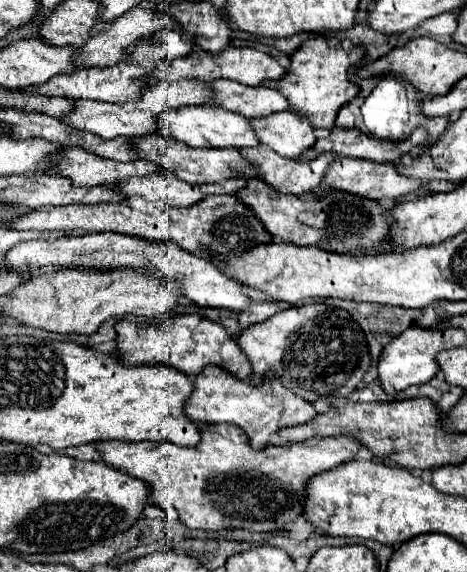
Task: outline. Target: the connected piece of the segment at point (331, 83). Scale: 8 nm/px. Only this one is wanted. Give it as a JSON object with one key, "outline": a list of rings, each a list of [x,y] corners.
{"outline":[[[312,37],[290,55],[290,67],[286,75],[280,81],[274,81],[272,87],[278,89],[288,99],[290,111],[306,117],[314,129],[332,129],[338,109],[348,101],[352,101],[360,91],[354,83],[348,81],[346,71],[362,57],[364,57],[362,47],[352,49],[342,49],[340,45],[330,47],[326,37]]]}

